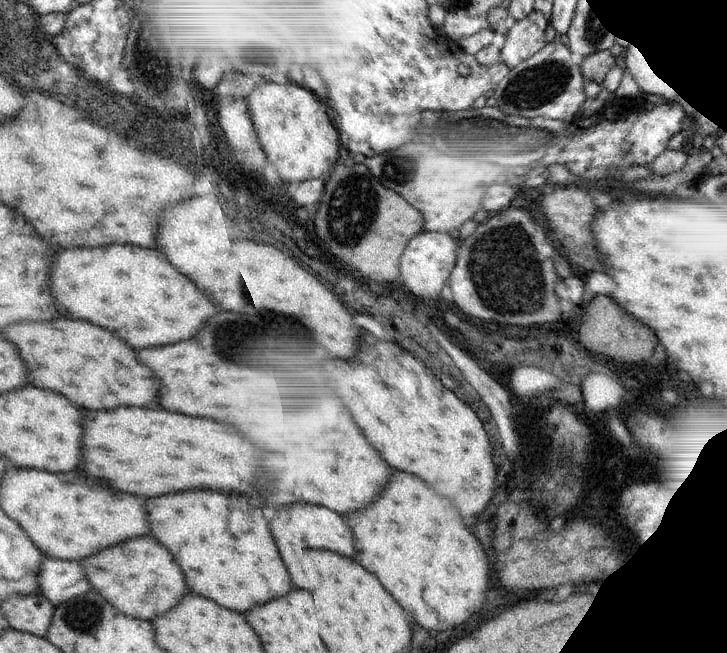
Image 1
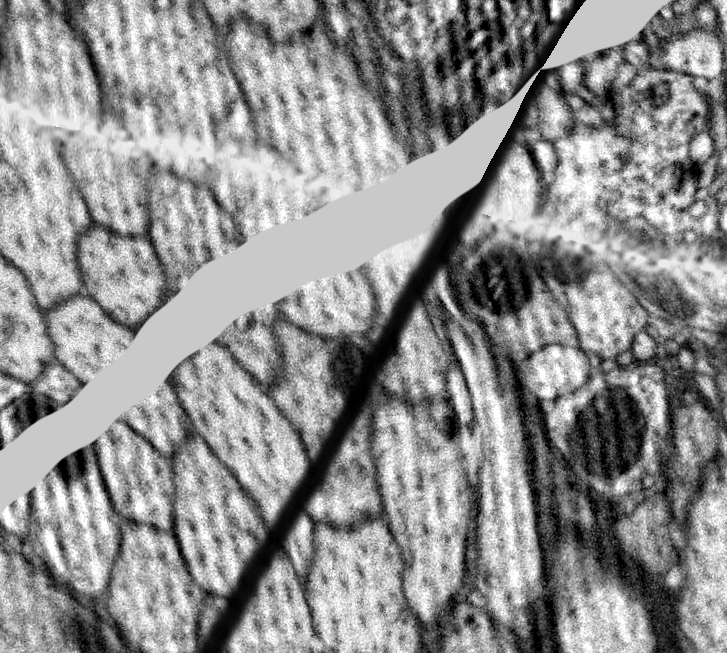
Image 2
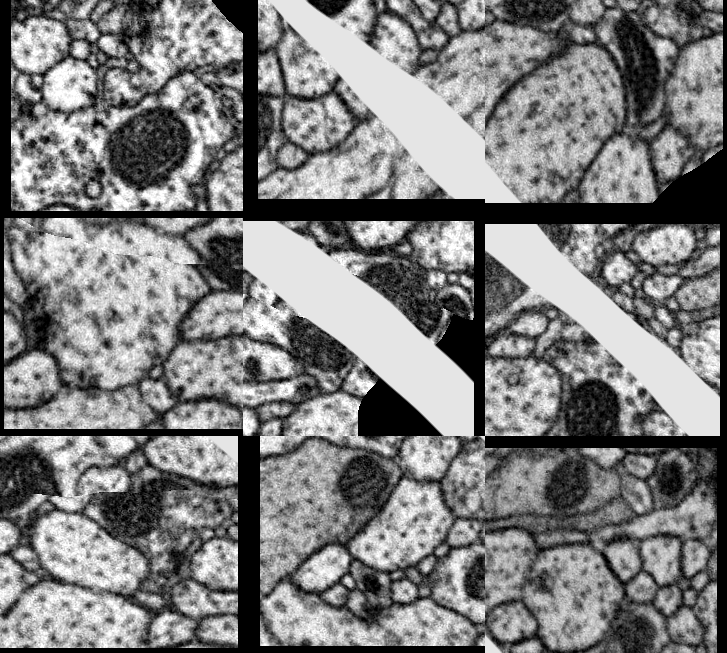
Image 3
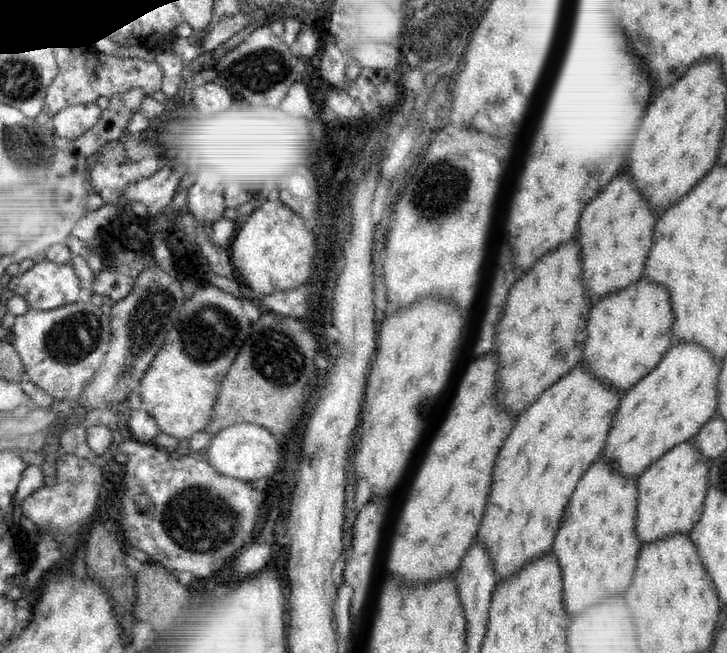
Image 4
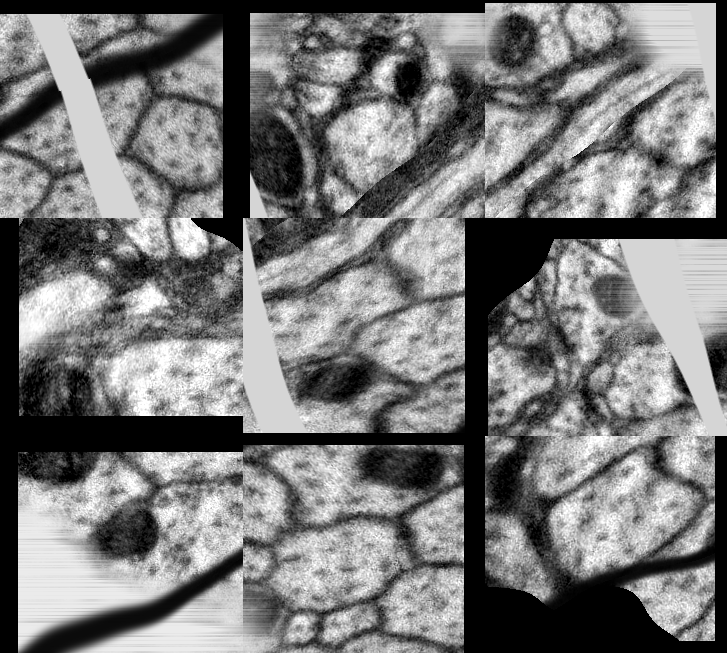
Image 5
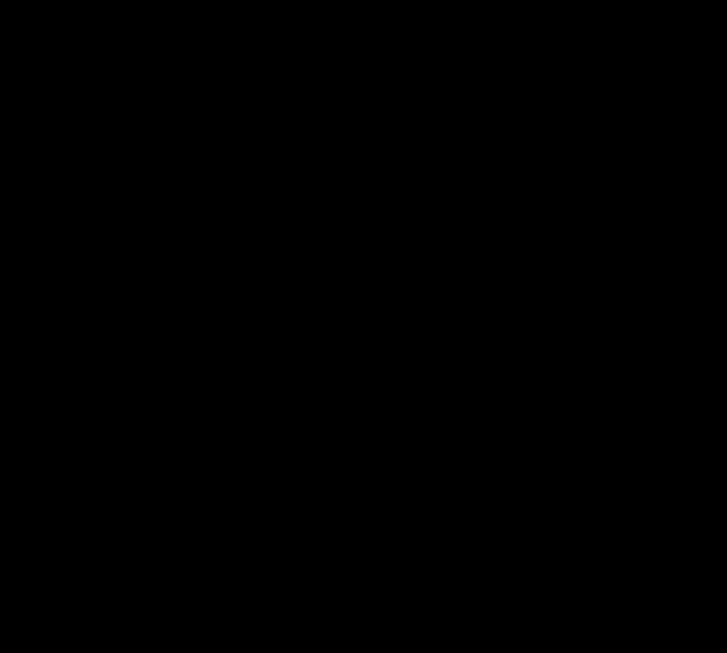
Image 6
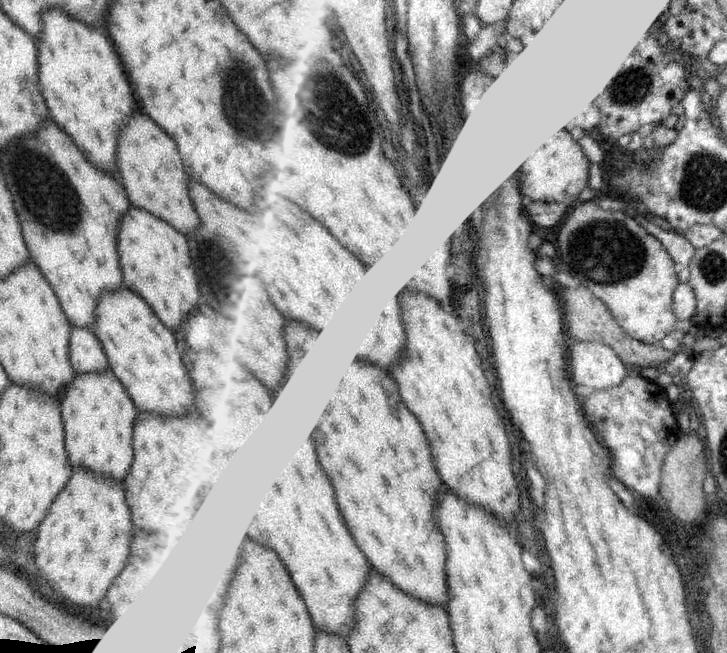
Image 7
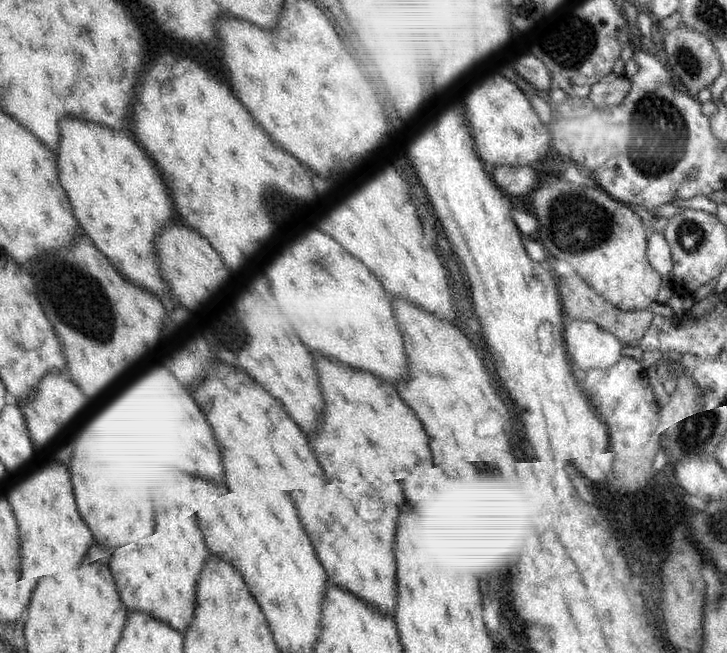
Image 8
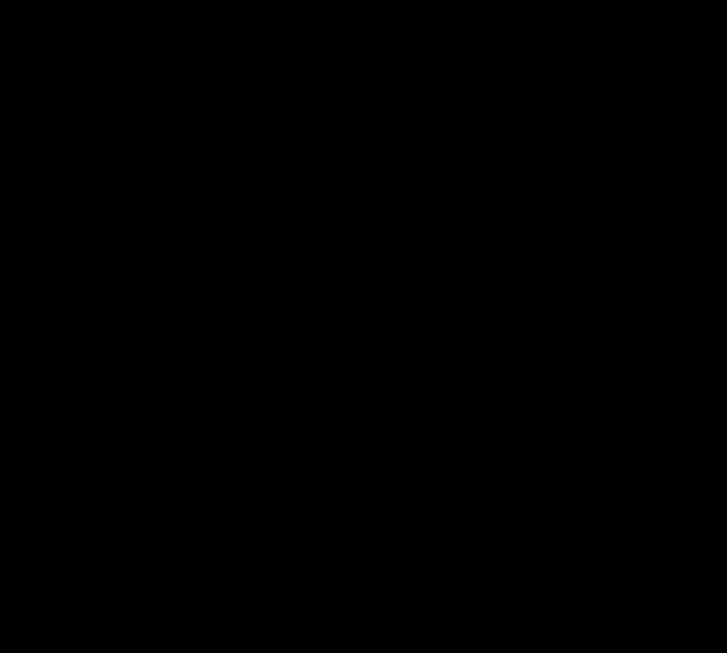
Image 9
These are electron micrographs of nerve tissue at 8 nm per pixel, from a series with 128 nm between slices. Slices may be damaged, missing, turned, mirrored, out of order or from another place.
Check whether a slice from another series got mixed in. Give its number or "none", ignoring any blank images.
3

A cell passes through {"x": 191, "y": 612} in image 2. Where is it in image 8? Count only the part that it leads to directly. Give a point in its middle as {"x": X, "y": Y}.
{"x": 75, "y": 617}

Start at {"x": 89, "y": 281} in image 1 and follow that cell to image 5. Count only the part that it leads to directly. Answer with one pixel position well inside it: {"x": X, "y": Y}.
{"x": 422, "y": 341}

